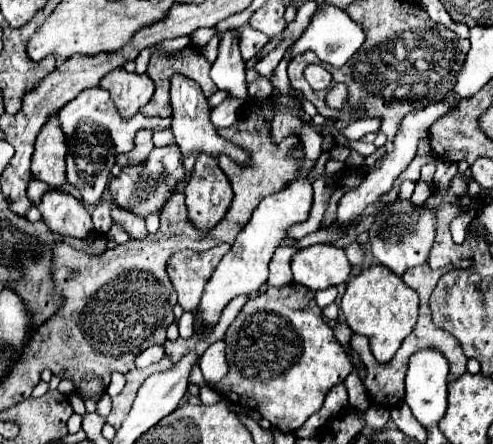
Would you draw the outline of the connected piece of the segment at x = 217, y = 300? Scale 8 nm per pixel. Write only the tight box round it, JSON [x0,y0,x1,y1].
[196,175,312,331]

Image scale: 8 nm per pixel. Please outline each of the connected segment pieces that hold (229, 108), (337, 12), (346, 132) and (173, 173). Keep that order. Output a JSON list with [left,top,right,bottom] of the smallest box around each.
[[210,99,240,129],[294,5,366,67],[340,119,380,141],[108,145,184,217]]

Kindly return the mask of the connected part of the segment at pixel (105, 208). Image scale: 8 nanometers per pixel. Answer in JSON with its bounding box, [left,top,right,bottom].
[92,199,116,233]

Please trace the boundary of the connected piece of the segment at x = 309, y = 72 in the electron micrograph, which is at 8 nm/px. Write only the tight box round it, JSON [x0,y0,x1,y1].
[304,65,332,91]

